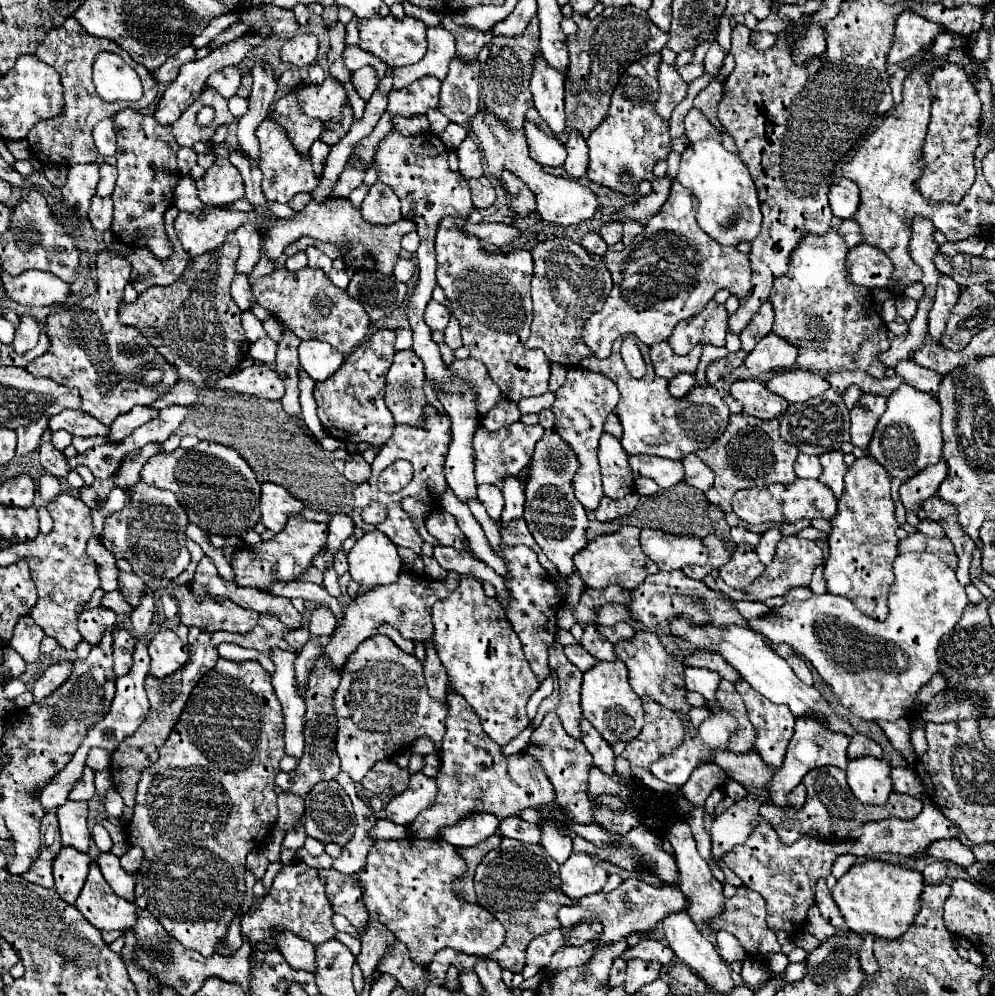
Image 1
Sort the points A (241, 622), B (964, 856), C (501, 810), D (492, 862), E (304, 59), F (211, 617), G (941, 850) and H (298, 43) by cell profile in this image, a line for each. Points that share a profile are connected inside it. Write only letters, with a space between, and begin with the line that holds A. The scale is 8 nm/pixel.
A F
B G
C
D
E H

